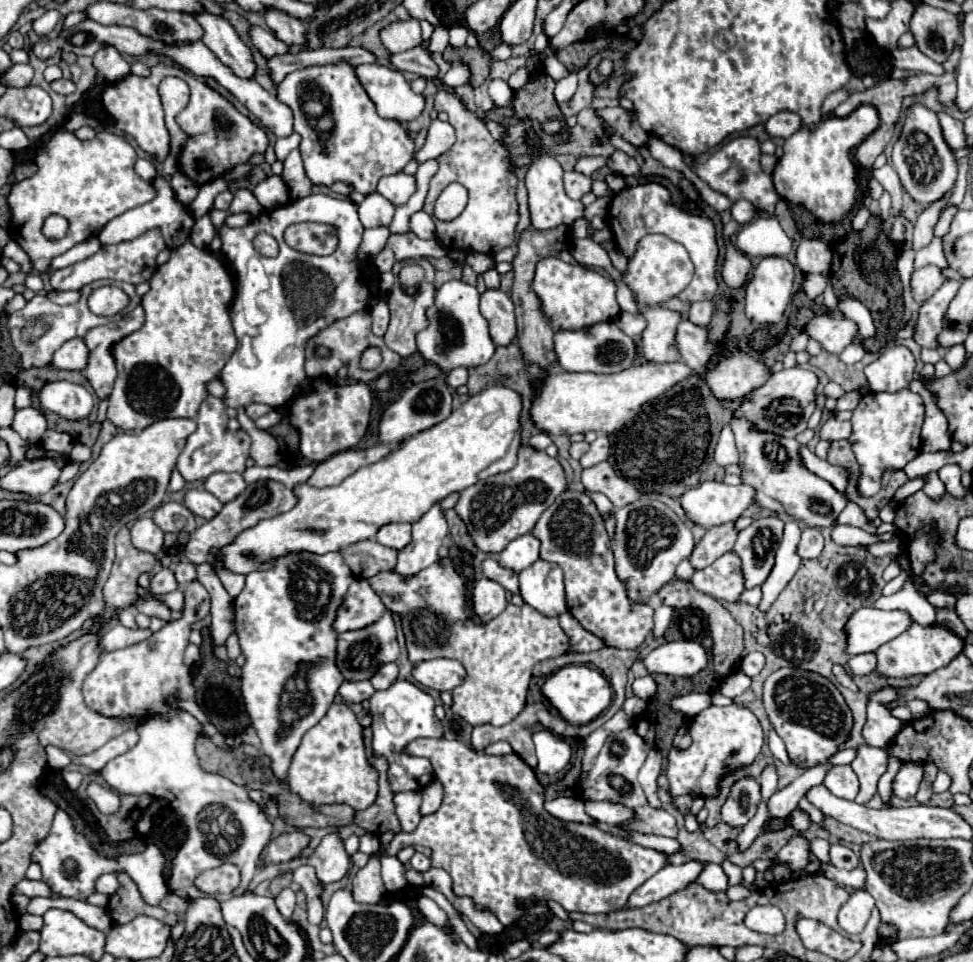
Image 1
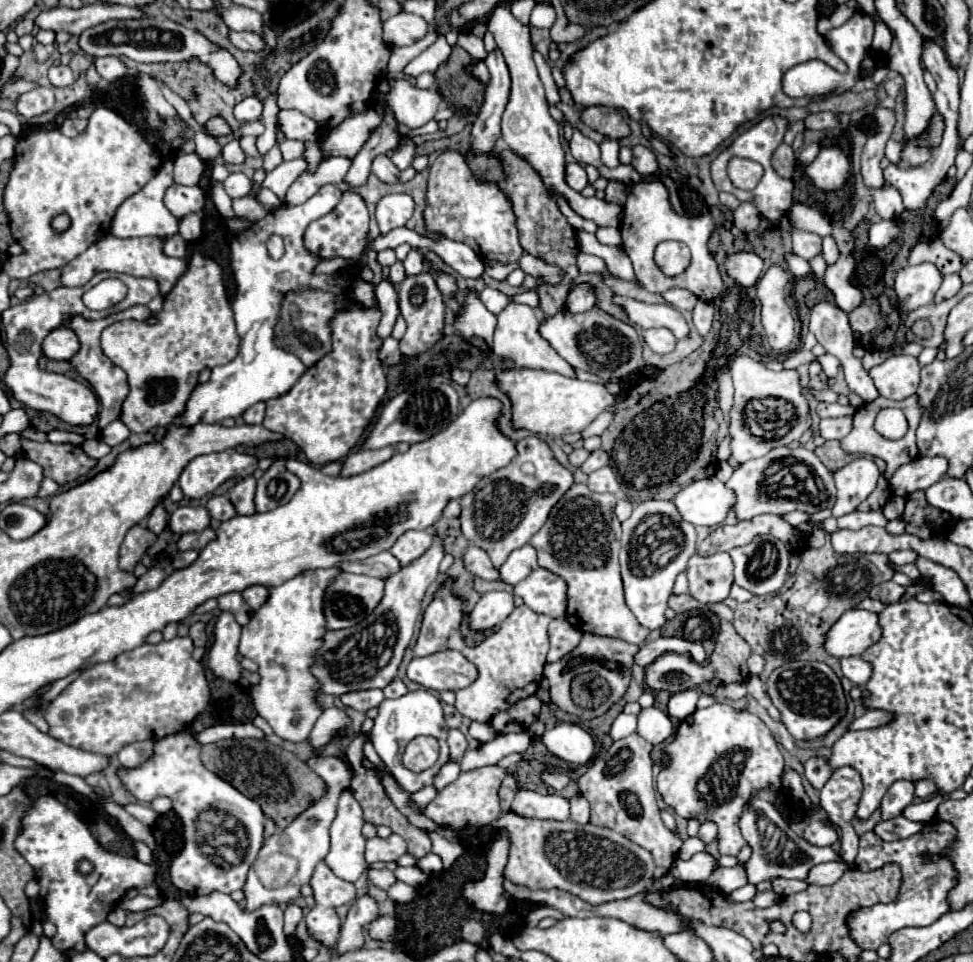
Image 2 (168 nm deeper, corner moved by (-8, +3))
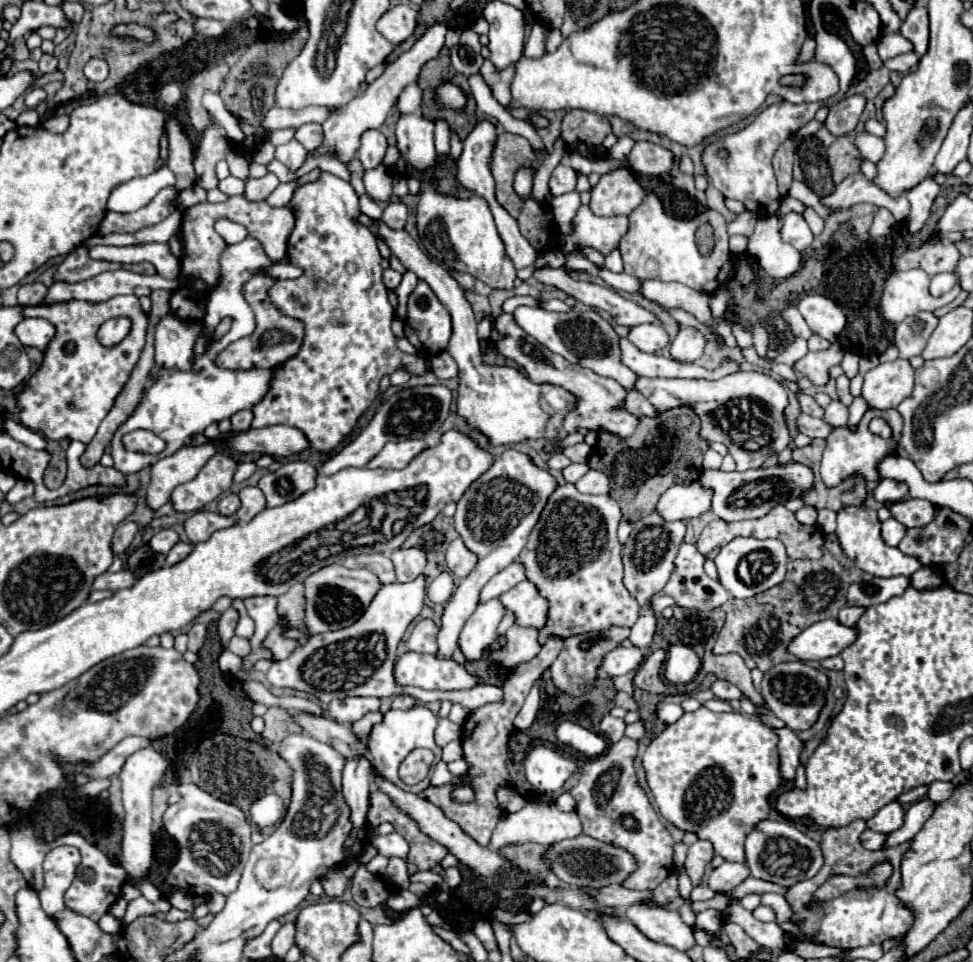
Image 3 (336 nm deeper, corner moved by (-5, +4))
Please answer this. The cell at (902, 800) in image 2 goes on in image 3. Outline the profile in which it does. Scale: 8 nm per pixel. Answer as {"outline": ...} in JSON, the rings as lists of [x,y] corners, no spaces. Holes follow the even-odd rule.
{"outline":[[[894,800],[894,802],[886,804],[884,808],[880,808],[876,812],[876,816],[866,820],[866,826],[874,832],[890,834],[902,826],[902,820],[904,820],[904,808],[902,808],[902,804],[898,804],[898,800]]]}

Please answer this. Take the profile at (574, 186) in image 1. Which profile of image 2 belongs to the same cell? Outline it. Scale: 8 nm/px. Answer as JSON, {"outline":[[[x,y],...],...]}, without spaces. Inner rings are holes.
{"outline":[[[567,163],[567,169],[565,169],[565,179],[569,183],[571,189],[575,191],[583,191],[587,187],[587,173],[583,169],[581,163]]]}

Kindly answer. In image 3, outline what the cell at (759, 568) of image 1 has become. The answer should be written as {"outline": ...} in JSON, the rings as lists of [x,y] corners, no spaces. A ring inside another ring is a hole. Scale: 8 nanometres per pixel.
{"outline":[[[738,536],[732,542],[728,542],[714,558],[718,570],[718,582],[734,598],[750,598],[780,584],[786,576],[786,562],[788,562],[786,548],[780,540],[776,538],[758,540],[758,538],[744,538],[744,536]]]}

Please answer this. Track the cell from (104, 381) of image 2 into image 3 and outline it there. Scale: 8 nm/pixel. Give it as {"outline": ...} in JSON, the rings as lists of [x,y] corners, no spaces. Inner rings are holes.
{"outline":[[[114,296],[98,304],[68,300],[50,306],[22,306],[22,316],[46,318],[50,324],[54,324],[56,334],[42,350],[44,360],[40,368],[24,382],[22,390],[16,394],[20,422],[30,430],[40,432],[48,440],[68,438],[88,444],[94,438],[100,422],[106,418],[106,412],[110,412],[118,392],[130,378],[130,372],[134,370],[144,348],[148,318],[140,308],[138,296]],[[120,316],[132,322],[130,334],[118,346],[102,346],[96,338],[98,328],[106,320]]]}

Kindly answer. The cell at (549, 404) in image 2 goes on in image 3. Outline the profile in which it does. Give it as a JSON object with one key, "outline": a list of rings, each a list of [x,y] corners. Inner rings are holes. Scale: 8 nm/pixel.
{"outline":[[[360,214],[358,220],[376,238],[386,242],[392,256],[396,256],[406,270],[414,272],[420,280],[424,280],[436,292],[442,304],[450,310],[454,336],[450,338],[448,354],[458,364],[458,416],[462,416],[472,430],[482,432],[488,438],[490,446],[508,446],[532,438],[556,438],[566,412],[574,406],[574,396],[570,396],[564,388],[554,388],[550,384],[534,384],[516,368],[484,364],[476,336],[474,312],[450,272],[446,272],[446,268],[442,268],[440,264],[434,264],[406,230],[392,230],[382,220],[372,220],[366,214]]]}

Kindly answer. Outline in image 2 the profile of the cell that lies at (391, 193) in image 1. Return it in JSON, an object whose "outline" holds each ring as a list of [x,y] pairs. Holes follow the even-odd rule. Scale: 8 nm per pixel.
{"outline":[[[377,155],[375,161],[373,161],[373,173],[383,181],[383,183],[389,183],[389,185],[397,185],[401,183],[399,181],[399,169],[391,163],[391,159],[387,155]]]}

